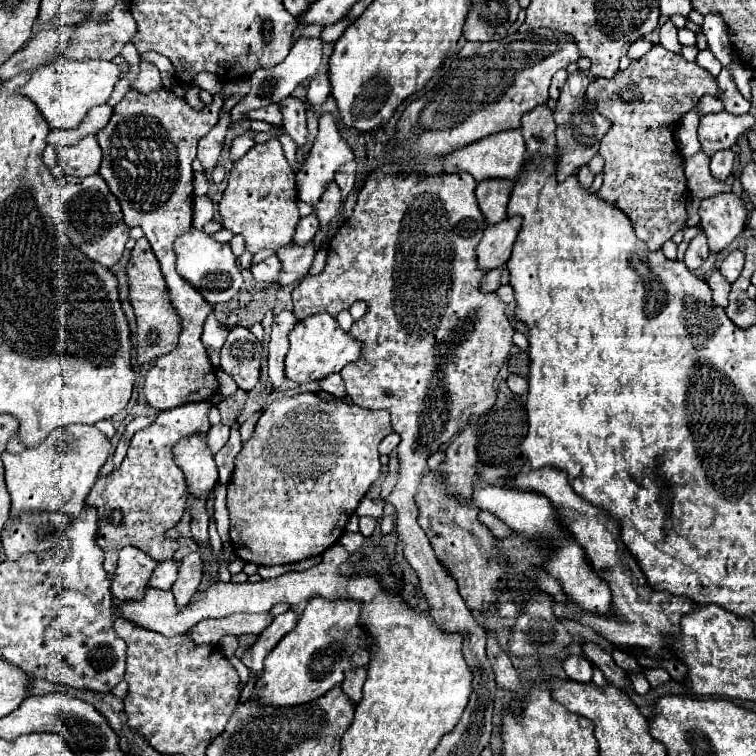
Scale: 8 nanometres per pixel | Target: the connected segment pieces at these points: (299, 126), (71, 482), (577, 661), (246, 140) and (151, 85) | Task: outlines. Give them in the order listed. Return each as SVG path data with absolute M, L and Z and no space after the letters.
M289 96L279 102L279 110L283 114L285 132L297 144L297 148L303 148L307 144L307 134L309 134L307 122L305 122L305 102Z
M95 426L57 428L45 442L25 448L19 454L5 452L5 482L11 494L11 514L19 516L29 510L63 510L77 518L83 510L85 496L97 480L105 460L111 456L111 440Z
M567 656L561 662L561 666L563 666L565 674L569 676L569 680L575 680L575 682L591 682L593 666L591 666L591 662L585 656Z
M245 132L243 136L235 138L233 148L231 148L231 160L239 160L241 156L245 156L245 152L255 144L255 134L253 132Z
M141 60L141 68L139 68L139 74L137 78L133 80L133 88L139 90L139 92L151 92L151 90L157 90L161 88L161 78L159 78L159 70L155 64L151 62L145 62Z

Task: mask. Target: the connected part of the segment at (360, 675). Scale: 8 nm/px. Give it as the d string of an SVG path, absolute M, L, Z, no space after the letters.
M353 668L353 670L345 672L345 680L341 684L341 690L347 694L347 698L351 700L353 706L357 706L361 700L361 688L363 688L365 678L367 678L365 668Z

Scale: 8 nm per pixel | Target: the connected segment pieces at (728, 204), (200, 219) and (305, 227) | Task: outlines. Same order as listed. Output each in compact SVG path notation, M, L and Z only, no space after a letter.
M721 194L701 200L701 228L709 240L709 252L725 250L745 228L747 210L737 194Z
M197 196L193 204L193 226L203 228L209 220L213 220L213 202L209 196Z
M311 214L311 216L303 218L303 220L299 220L297 232L295 232L295 242L297 242L297 244L307 244L307 242L315 236L317 224L319 224L319 220L317 220L315 214Z

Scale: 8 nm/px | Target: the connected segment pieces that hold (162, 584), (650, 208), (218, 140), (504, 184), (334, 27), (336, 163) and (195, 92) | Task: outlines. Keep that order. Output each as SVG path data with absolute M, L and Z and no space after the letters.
M175 560L159 562L155 572L153 572L153 576L151 576L149 586L151 588L159 588L159 590L171 590L173 582L177 580L177 568L179 568L179 564Z
M661 44L653 46L643 58L633 60L627 70L619 70L615 78L595 78L587 88L587 100L591 100L591 104L595 104L595 108L611 122L611 128L603 136L599 148L599 154L605 158L605 180L599 196L629 214L637 236L647 242L651 250L659 250L677 230L685 226L689 188L683 174L683 156L674 137L675 126L679 124L681 116L689 112L705 94L717 94L717 80L695 62L687 62L683 56L665 50Z
M221 112L221 120L215 128L209 130L207 136L203 136L199 140L199 148L197 148L197 160L205 166L205 170L211 170L217 166L219 162L219 154L221 154L221 148L223 148L223 138L225 138L225 132L227 132L227 126L229 126L229 114L227 112Z
M483 180L477 184L477 190L475 190L477 204L489 226L505 218L511 188L513 188L513 182L509 180Z
M339 20L339 22L331 24L331 26L325 26L319 40L321 40L321 42L335 42L349 24L351 24L351 20Z
M333 114L319 116L319 132L311 154L305 158L305 168L297 172L299 198L307 204L317 204L325 186L333 180L335 170L347 160L355 158L355 152L343 140L341 132L331 128L325 130L325 124L339 124Z
M197 85L189 86L189 90L187 90L187 104L193 108L193 110L203 110L203 102L201 102L199 98L199 93L201 91L201 88Z

